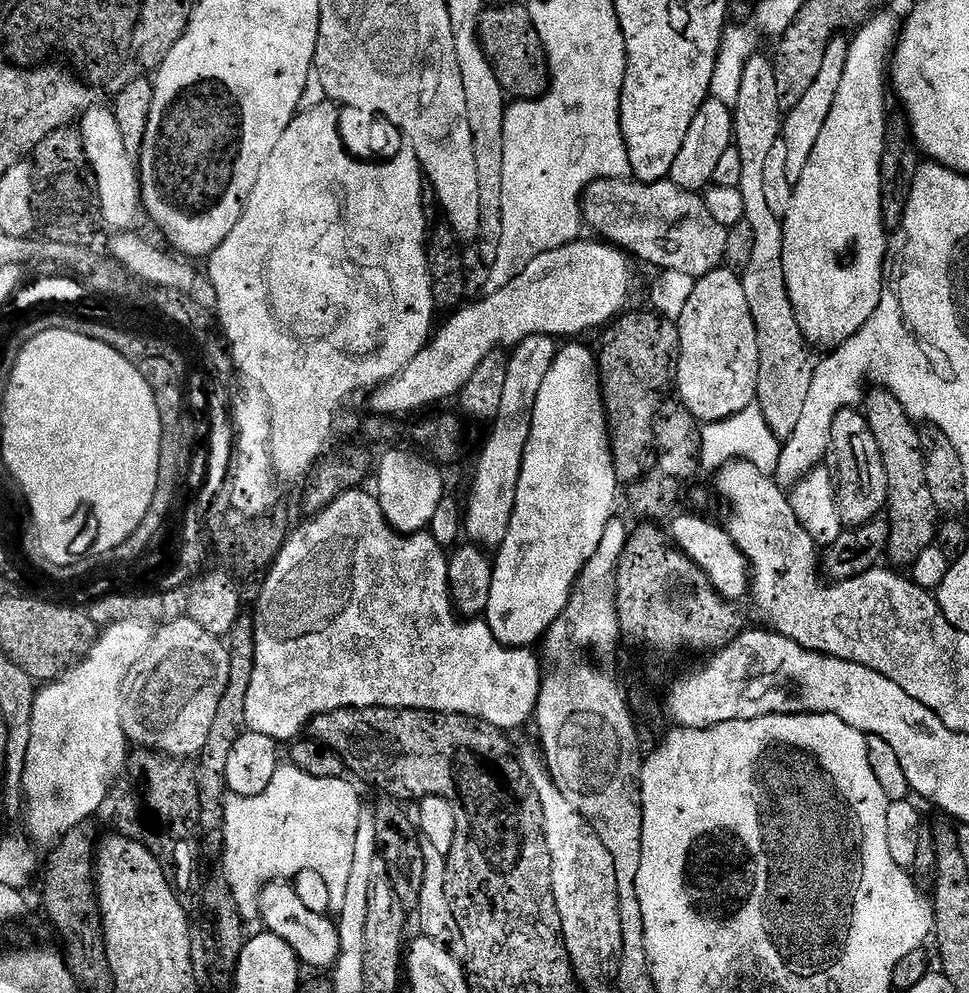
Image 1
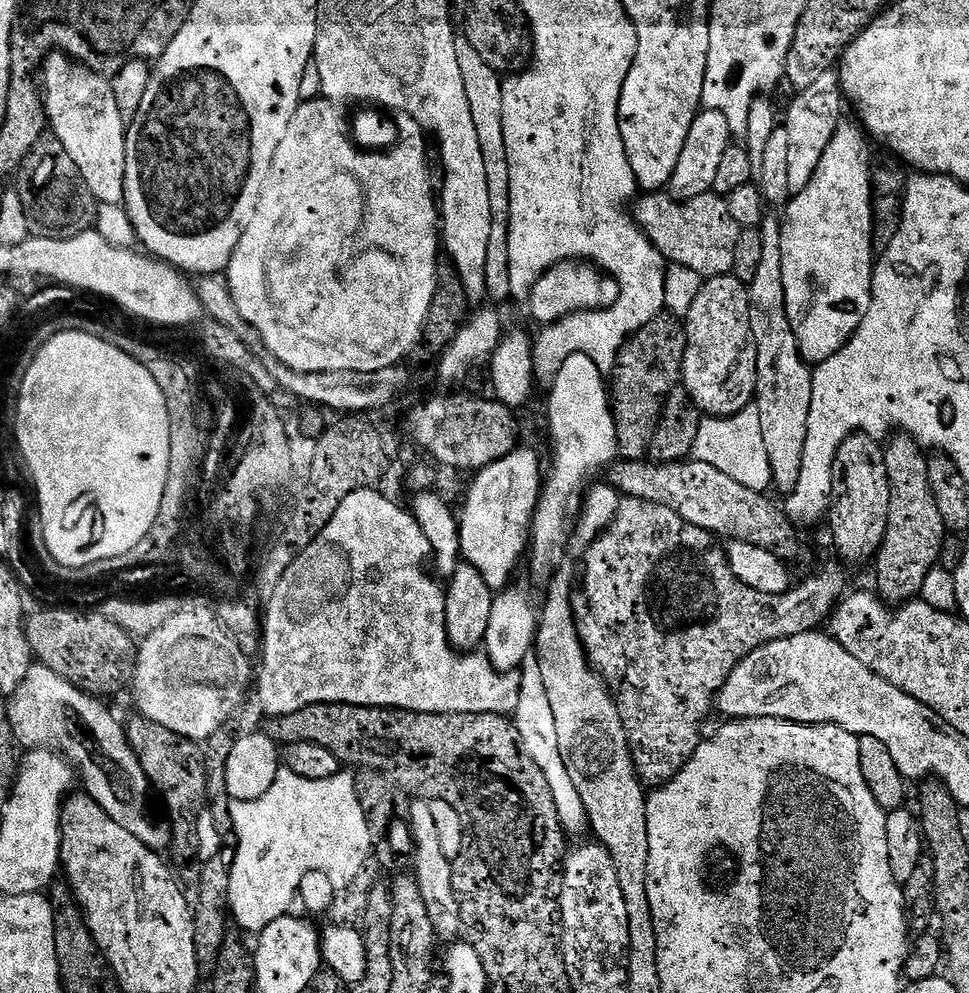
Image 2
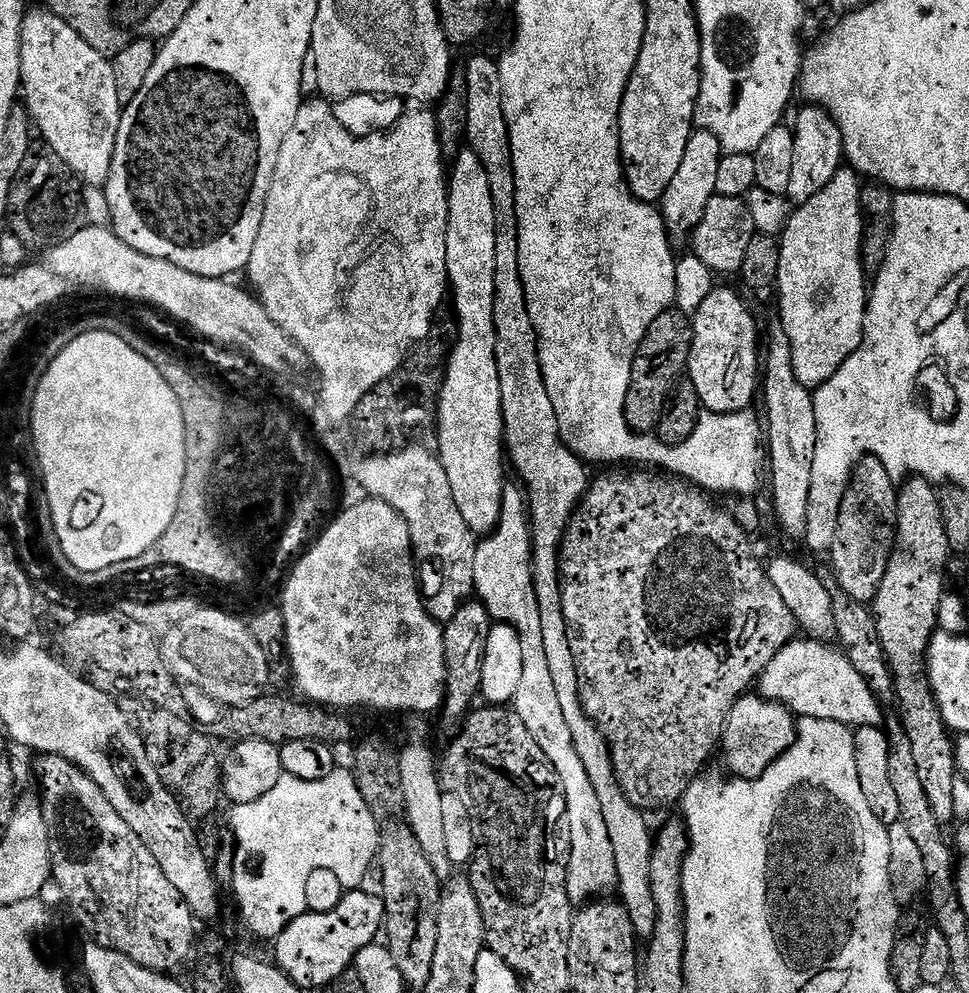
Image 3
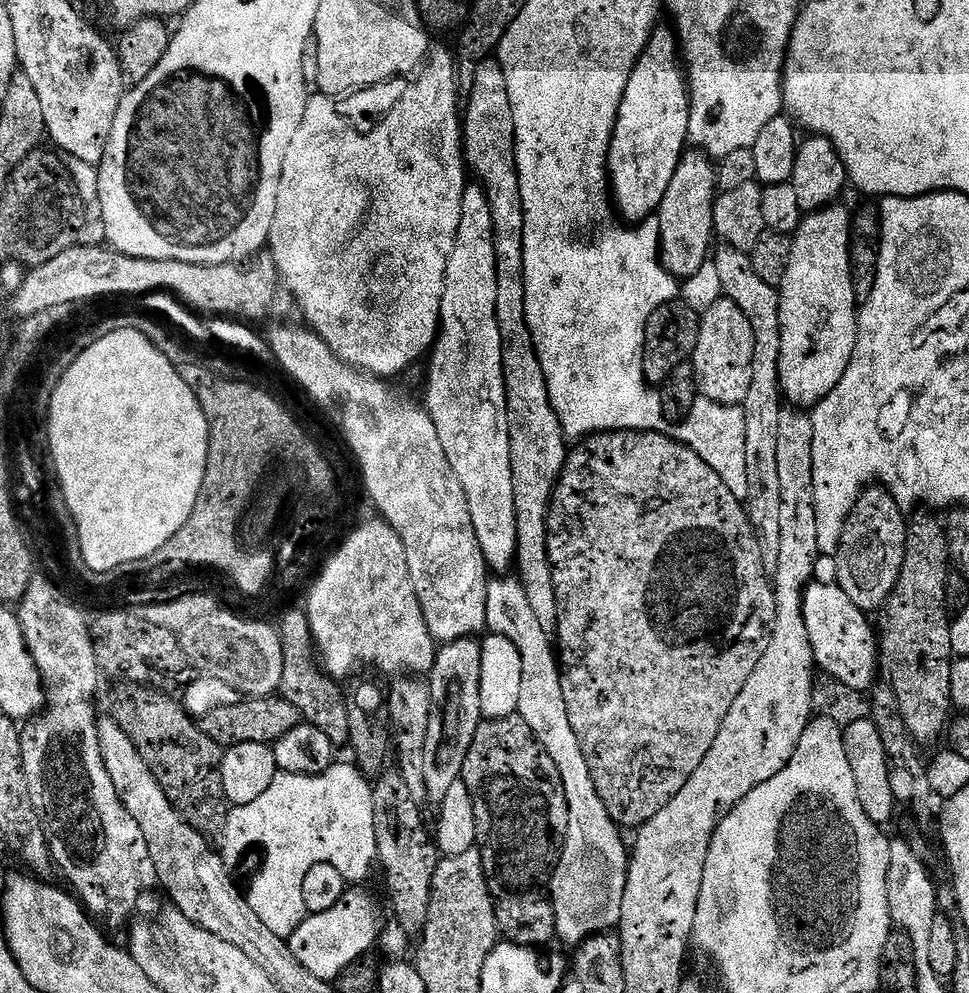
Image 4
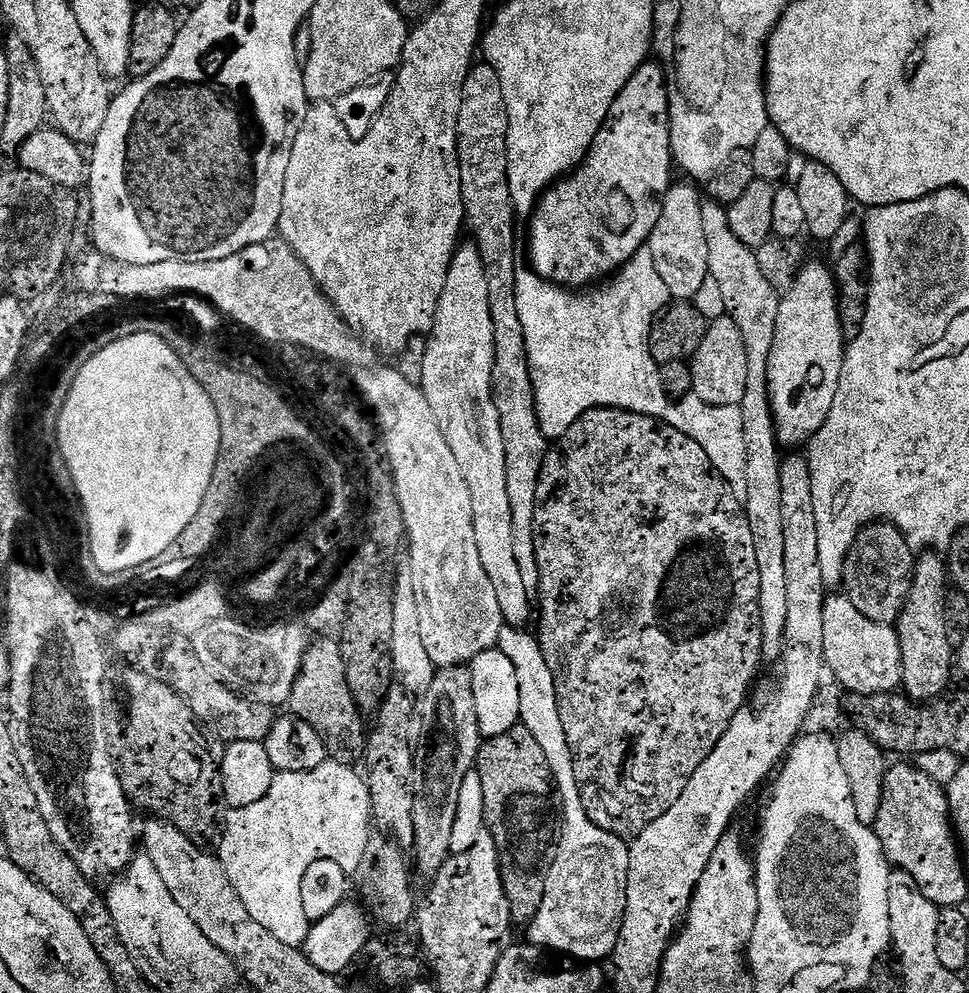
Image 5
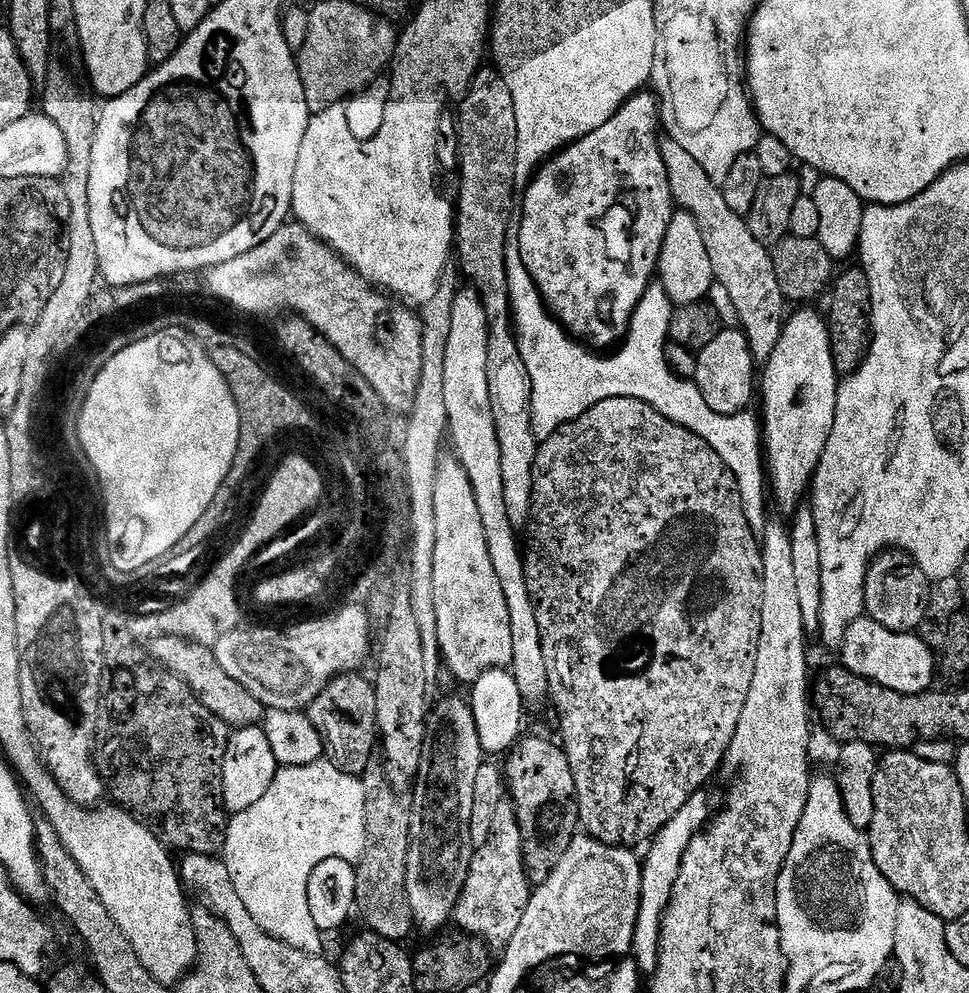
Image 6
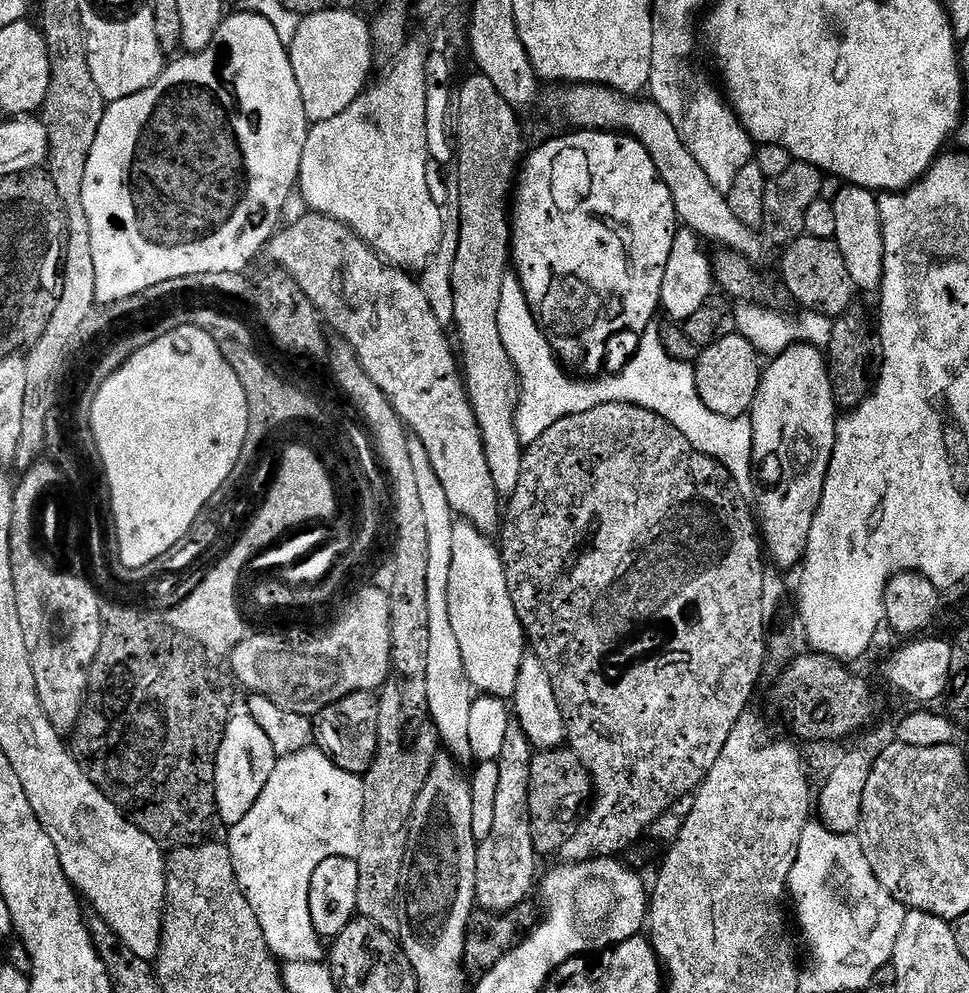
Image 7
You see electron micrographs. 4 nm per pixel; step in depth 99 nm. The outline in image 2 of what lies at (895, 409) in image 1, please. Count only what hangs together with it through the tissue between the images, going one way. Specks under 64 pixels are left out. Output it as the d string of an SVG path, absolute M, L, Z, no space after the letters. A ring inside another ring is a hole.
M903 434L893 435L887 443L883 445L883 450L886 474L890 478L890 518L886 538L874 557L874 588L889 605L896 606L919 597L926 574L939 565L946 529L942 514L938 514L938 502L934 502L925 449L912 436Z

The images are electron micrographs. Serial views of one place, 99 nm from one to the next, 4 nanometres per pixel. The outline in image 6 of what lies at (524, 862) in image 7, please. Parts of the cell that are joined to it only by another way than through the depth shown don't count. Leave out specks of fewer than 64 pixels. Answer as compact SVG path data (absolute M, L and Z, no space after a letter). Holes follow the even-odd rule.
M501 798L494 810L490 838L471 853L464 889L459 902L456 903L454 920L457 920L465 928L463 931L468 934L479 934L484 938L509 938L521 925L522 914L526 912L533 889L530 877L524 871L524 843L518 826L516 808L511 799Z

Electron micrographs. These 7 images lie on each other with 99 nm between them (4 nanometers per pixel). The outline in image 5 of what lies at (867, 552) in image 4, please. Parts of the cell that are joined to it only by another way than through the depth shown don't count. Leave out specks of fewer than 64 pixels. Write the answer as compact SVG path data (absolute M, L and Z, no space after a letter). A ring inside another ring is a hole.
M873 522L860 531L860 539L848 551L848 561L844 563L843 591L848 600L854 602L866 618L870 618L870 622L895 625L910 594L916 561L908 539L896 527L887 522Z

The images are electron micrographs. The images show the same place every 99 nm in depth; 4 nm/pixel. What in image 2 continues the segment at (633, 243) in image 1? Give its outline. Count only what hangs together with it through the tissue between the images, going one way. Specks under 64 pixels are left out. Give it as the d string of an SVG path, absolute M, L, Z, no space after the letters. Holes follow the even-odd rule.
M711 191L681 202L668 194L644 194L635 201L635 208L636 225L664 255L665 261L686 266L705 278L731 273L734 266L734 246L738 246L742 230L731 217L725 197Z

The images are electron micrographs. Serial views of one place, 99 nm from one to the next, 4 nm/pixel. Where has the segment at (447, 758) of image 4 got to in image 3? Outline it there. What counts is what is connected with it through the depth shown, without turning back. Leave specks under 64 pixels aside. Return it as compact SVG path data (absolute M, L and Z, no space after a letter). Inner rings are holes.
M465 602L443 625L444 629L444 702L442 713L450 723L459 725L473 711L472 699L480 696L482 662L486 654L486 638L494 621L479 602Z

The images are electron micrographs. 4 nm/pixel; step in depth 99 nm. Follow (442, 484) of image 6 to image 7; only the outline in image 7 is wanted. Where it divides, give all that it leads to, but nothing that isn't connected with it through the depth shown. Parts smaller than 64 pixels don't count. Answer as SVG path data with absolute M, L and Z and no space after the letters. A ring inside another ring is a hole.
M457 522L454 526L454 562L450 564L448 591L450 624L462 649L466 674L477 693L512 698L526 655L526 633L510 598L501 549L488 540L471 522Z

